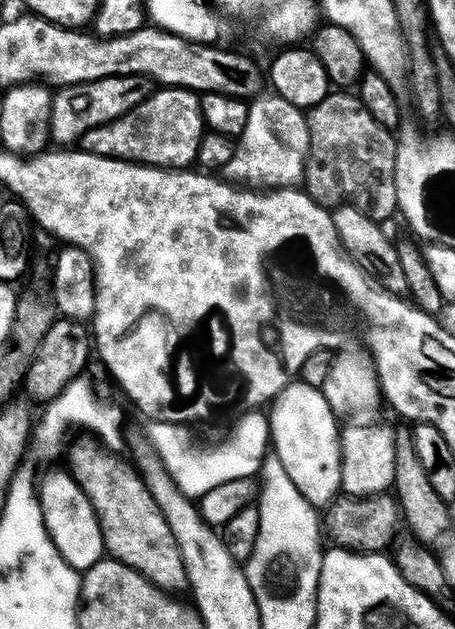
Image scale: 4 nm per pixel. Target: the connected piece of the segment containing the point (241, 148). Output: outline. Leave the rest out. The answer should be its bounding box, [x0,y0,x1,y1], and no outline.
[226,93,310,189]

